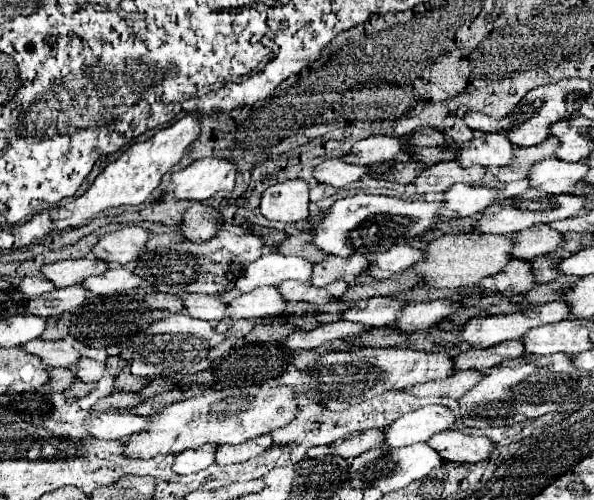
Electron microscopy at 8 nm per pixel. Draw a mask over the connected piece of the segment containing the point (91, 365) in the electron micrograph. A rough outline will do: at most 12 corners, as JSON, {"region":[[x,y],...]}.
{"region":[[80,359],[70,371],[84,383],[96,383],[106,367]]}

